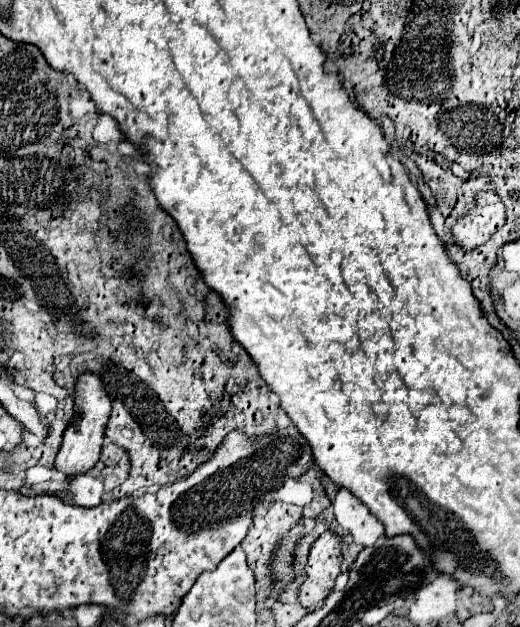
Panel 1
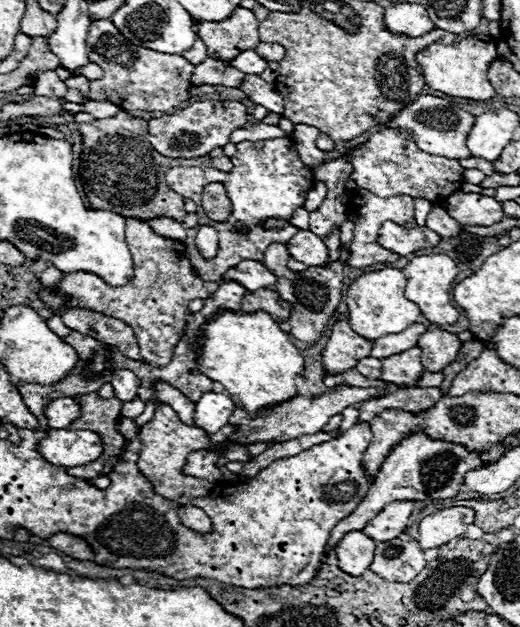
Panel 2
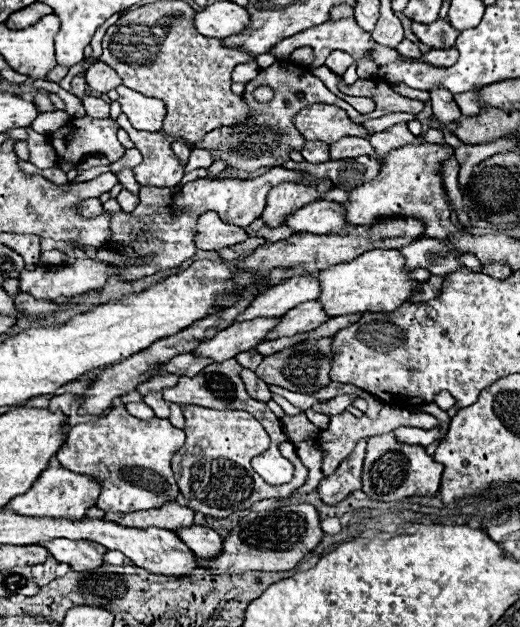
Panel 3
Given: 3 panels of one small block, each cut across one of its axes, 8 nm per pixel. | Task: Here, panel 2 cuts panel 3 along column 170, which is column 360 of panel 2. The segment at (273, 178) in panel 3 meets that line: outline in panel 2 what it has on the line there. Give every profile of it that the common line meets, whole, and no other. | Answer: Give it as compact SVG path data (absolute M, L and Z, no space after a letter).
M354 188L352 190L352 198L348 202L348 220L354 222L354 236L352 236L352 244L350 244L350 256L348 256L348 264L354 268L366 268L378 262L394 262L400 256L394 252L388 252L386 248L378 246L378 228L390 220L398 226L404 228L415 228L414 222L414 200L406 194L398 194L398 196L390 196L390 198L380 198L364 188Z

